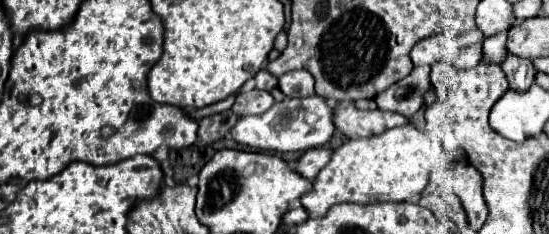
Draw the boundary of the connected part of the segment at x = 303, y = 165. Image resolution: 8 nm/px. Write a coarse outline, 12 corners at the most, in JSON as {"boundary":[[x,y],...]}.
{"boundary":[[313,148],[299,158],[295,170],[315,180],[329,164],[329,148]]}

